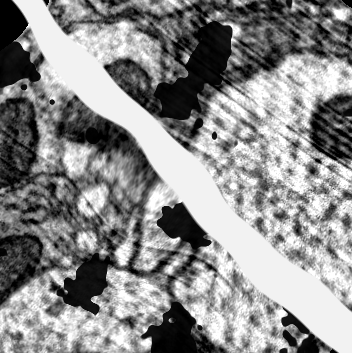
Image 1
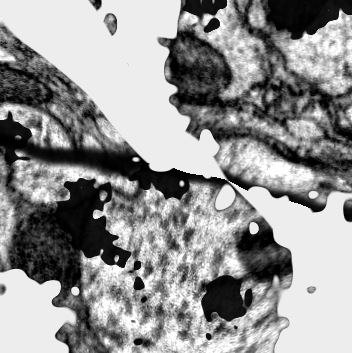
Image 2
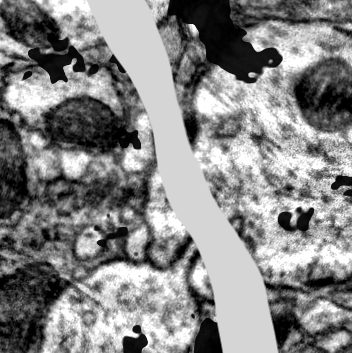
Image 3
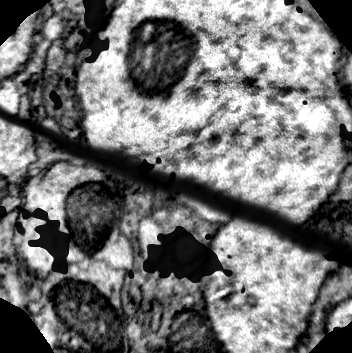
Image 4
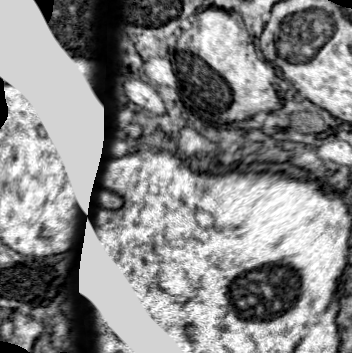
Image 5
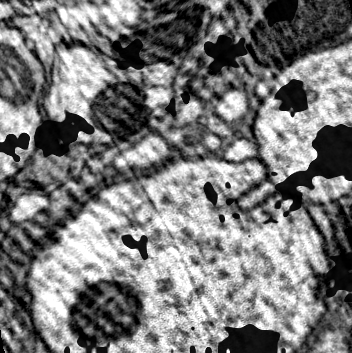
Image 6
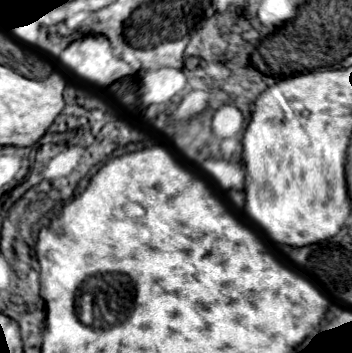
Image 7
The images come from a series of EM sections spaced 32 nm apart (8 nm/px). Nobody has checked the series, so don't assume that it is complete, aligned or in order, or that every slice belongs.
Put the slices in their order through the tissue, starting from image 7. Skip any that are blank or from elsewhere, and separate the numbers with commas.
7, 2, 4, 1, 5, 6, 3

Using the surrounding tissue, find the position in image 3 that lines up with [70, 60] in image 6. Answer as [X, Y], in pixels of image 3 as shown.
[18, 84]

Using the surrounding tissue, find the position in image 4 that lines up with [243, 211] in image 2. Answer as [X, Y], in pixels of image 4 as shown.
[148, 113]

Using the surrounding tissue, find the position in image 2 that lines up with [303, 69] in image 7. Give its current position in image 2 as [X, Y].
[4, 96]

